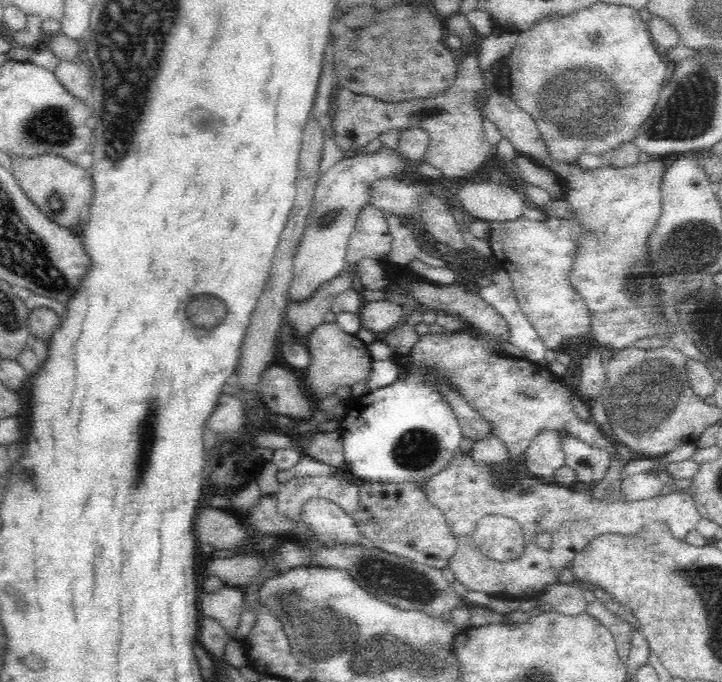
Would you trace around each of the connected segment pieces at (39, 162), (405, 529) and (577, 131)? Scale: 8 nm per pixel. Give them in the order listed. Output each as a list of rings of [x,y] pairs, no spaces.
[[[46,154],[36,158],[16,158],[12,160],[12,174],[34,206],[60,228],[76,228],[94,200],[92,170],[84,170],[82,166],[72,164],[60,156]]]
[[[364,482],[358,486],[360,506],[352,512],[352,518],[366,538],[368,546],[378,550],[434,566],[434,568],[448,568],[450,558],[456,552],[456,538],[450,532],[446,518],[440,508],[436,508],[426,492],[424,486],[418,482]]]
[[[596,2],[568,16],[542,18],[530,30],[518,32],[518,42],[510,56],[500,60],[498,72],[494,80],[496,90],[534,118],[550,160],[574,166],[582,154],[602,156],[626,142],[634,142],[640,126],[656,110],[672,64],[652,44],[648,26],[636,8]]]

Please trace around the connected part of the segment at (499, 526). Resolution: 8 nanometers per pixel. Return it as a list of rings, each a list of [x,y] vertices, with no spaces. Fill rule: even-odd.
[[[506,516],[480,518],[474,530],[474,544],[494,562],[514,562],[526,550],[522,526]]]

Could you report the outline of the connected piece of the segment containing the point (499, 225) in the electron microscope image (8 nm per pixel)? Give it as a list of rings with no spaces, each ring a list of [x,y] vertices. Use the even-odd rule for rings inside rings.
[[[518,218],[514,222],[488,222],[488,244],[494,252],[494,262],[510,274],[520,310],[526,320],[538,332],[546,350],[560,352],[560,346],[568,340],[592,338],[592,322],[588,306],[578,292],[570,286],[572,260],[576,256],[576,236],[582,226],[566,218],[548,218],[544,222],[532,222]]]

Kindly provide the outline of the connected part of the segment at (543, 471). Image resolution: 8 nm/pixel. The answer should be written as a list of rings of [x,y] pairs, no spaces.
[[[542,430],[524,452],[522,466],[542,484],[556,484],[554,472],[566,464],[566,456],[562,452],[562,436],[564,434],[558,430]]]

